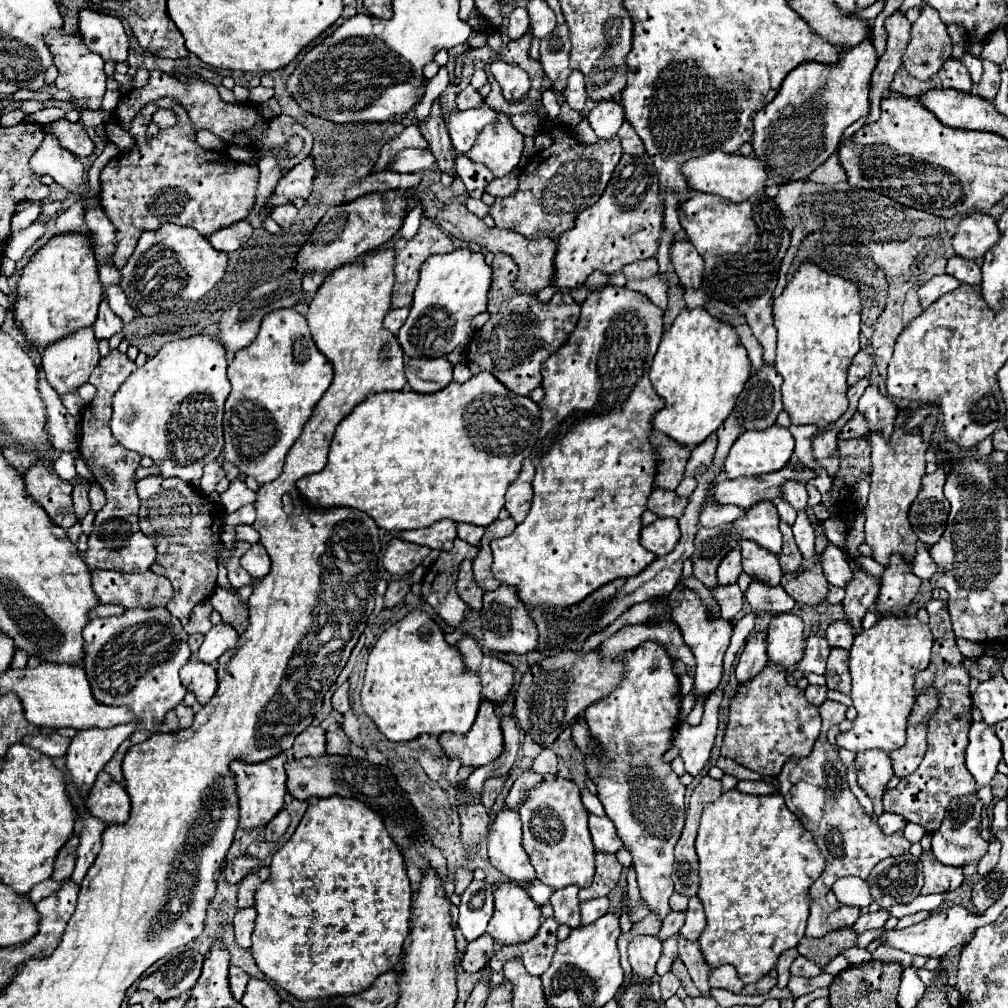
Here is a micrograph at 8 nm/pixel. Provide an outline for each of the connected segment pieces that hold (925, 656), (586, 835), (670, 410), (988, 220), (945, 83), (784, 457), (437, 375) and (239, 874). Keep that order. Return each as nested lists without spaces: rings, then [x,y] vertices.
[[[890,614],[880,618],[872,628],[862,630],[850,648],[850,676],[852,702],[858,716],[848,732],[836,736],[836,744],[850,752],[884,750],[892,752],[906,744],[906,722],[916,702],[914,674],[924,670],[930,662],[932,632],[928,624],[908,618],[904,614]]]
[[[556,778],[552,782],[544,780],[540,786],[536,786],[530,796],[524,800],[522,808],[518,810],[522,824],[524,824],[524,850],[530,856],[530,862],[536,870],[536,876],[540,882],[544,882],[546,886],[550,886],[552,890],[558,888],[566,888],[570,884],[578,886],[578,888],[586,888],[588,884],[592,884],[594,878],[594,846],[590,840],[590,830],[588,830],[588,812],[582,804],[580,798],[580,790],[572,780],[566,778]]]
[[[694,308],[694,310],[682,310],[680,316],[674,320],[674,324],[664,332],[662,342],[658,346],[658,352],[650,366],[650,380],[656,390],[656,394],[664,400],[664,408],[658,410],[652,416],[652,428],[666,434],[674,442],[696,448],[702,444],[712,432],[718,430],[718,426],[730,416],[734,402],[738,394],[742,392],[746,380],[750,376],[750,360],[746,354],[746,348],[740,344],[734,328],[706,312],[706,308]]]
[[[974,212],[960,222],[952,238],[952,246],[958,256],[980,260],[998,240],[1000,230],[996,220],[986,212]]]
[[[954,58],[946,60],[946,64],[942,66],[942,72],[938,72],[938,76],[942,80],[942,88],[954,88],[954,90],[960,90],[960,92],[972,90],[970,74],[960,60],[954,60]]]
[[[774,424],[766,430],[744,432],[732,444],[732,448],[724,460],[724,474],[726,474],[726,478],[742,478],[742,476],[760,476],[760,474],[776,472],[788,464],[792,452],[794,452],[794,438],[788,432],[788,428],[784,428],[784,426]]]
[[[410,358],[406,378],[414,392],[432,394],[452,382],[452,364],[446,358]]]
[[[238,856],[230,862],[226,862],[224,866],[224,878],[228,884],[238,884],[248,872],[252,872],[254,868],[258,868],[260,864],[264,864],[262,860],[250,858],[250,856]]]

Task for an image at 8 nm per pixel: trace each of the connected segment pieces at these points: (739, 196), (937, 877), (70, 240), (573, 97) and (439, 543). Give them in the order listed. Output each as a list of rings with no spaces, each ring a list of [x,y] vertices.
[[[710,152],[706,156],[698,156],[696,160],[688,160],[682,166],[682,172],[686,180],[690,182],[690,188],[698,192],[718,194],[730,202],[742,202],[748,200],[754,194],[760,194],[766,190],[768,174],[756,156],[742,156],[742,154],[724,154],[724,152]]]
[[[922,852],[920,862],[924,866],[924,886],[922,886],[920,894],[956,890],[964,880],[962,868],[950,868],[950,866],[938,864],[938,860],[934,860],[932,852]]]
[[[86,234],[54,236],[22,270],[12,316],[32,348],[42,350],[48,344],[74,334],[76,330],[92,326],[100,300],[102,286],[98,280],[98,264],[90,252]]]
[[[574,70],[570,76],[568,76],[568,86],[564,90],[564,98],[566,98],[566,104],[574,110],[582,110],[584,108],[584,102],[586,102],[586,90],[584,90],[584,76]]]
[[[440,520],[422,530],[404,530],[404,532],[400,532],[400,538],[406,542],[424,544],[424,546],[436,548],[436,550],[450,550],[452,542],[456,538],[456,522]]]

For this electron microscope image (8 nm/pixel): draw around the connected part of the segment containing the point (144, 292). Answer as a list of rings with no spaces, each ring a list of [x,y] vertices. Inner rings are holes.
[[[164,224],[156,232],[144,232],[134,254],[122,268],[122,290],[132,308],[140,314],[156,316],[168,310],[188,308],[200,302],[226,274],[228,254],[212,248],[208,238],[202,238],[194,228]]]

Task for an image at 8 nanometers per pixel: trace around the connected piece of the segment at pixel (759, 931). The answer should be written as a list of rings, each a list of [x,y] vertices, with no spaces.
[[[736,788],[724,792],[714,804],[704,808],[696,838],[696,854],[700,860],[698,898],[706,914],[706,928],[698,938],[702,956],[710,968],[732,964],[738,970],[738,978],[752,984],[766,976],[776,966],[778,956],[798,946],[804,936],[808,922],[806,892],[816,876],[822,874],[824,856],[818,852],[810,832],[806,832],[786,808],[780,794],[752,796]]]

